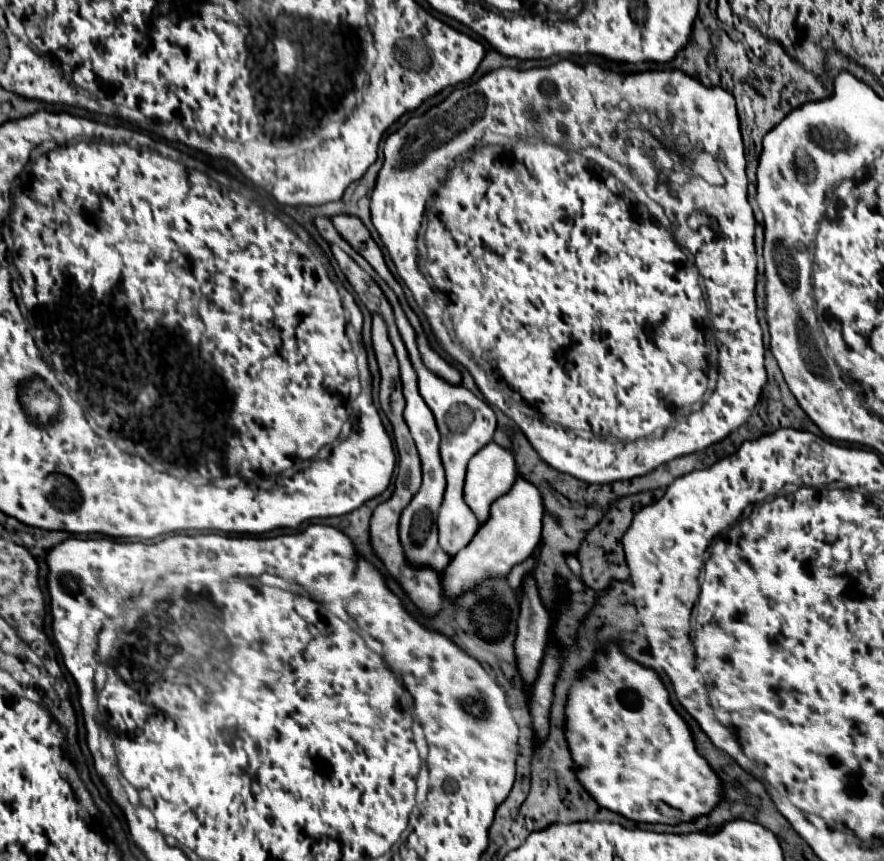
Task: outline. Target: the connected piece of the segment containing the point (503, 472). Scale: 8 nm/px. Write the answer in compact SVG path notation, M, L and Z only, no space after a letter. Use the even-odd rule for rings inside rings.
M490 441L470 459L464 483L464 503L468 503L468 507L474 509L478 525L486 523L486 519L490 517L490 503L494 503L494 499L500 499L500 495L506 495L506 491L510 491L514 481L516 481L514 457L508 449L496 445L494 441Z

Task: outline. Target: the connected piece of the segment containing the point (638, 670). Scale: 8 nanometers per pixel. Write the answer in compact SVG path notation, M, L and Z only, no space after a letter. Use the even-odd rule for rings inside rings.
M614 643L608 645L606 653L600 651L594 661L596 671L586 671L582 679L574 683L566 703L566 739L576 763L576 775L584 789L596 803L632 821L668 823L668 817L660 811L662 803L680 811L680 821L706 815L720 801L722 785L706 759L696 753L692 733L670 705L668 691L658 675L628 659Z

